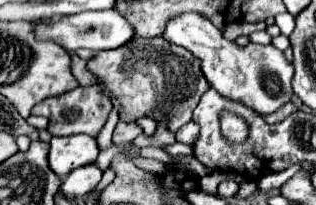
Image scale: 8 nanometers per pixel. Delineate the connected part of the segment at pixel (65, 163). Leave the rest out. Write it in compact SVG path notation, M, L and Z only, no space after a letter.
M65 136L51 138L49 166L57 176L67 176L71 170L95 162L99 154L97 140L93 136Z

